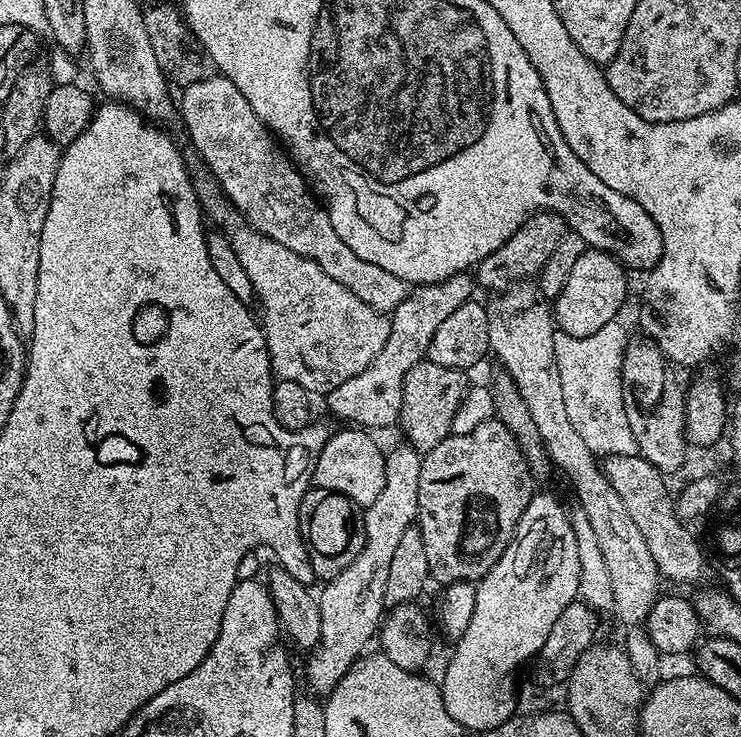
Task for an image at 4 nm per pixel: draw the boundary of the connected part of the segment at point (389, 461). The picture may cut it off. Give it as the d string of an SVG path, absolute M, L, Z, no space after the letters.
M400 442L400 445L391 453L385 455L385 482L381 494L373 504L365 507L364 514L364 540L360 544L360 552L350 563L343 568L333 580L323 585L324 589L318 592L320 605L320 643L307 653L308 656L308 684L316 692L329 694L336 688L336 683L350 670L357 657L365 655L368 643L373 643L378 632L378 625L386 612L384 595L386 594L386 578L390 574L390 561L394 549L402 534L413 527L418 520L418 474L420 473L421 453L417 452L411 444Z

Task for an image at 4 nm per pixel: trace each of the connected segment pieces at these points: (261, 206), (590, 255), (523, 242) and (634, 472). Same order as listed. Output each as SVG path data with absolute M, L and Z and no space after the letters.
M217 74L211 76L209 80L183 85L181 92L184 93L178 96L178 116L184 119L184 128L188 131L197 154L204 159L205 166L209 168L205 169L220 185L228 201L236 207L237 212L247 220L251 228L256 228L274 242L280 242L282 246L290 246L294 254L302 254L318 262L318 266L322 266L322 270L326 270L326 274L330 274L334 282L342 282L346 290L358 294L358 298L362 298L362 302L366 302L374 310L391 314L407 298L410 288L402 278L390 274L390 270L382 270L382 266L374 266L374 262L366 262L358 258L358 254L354 254L354 250L350 250L350 246L346 246L346 242L338 238L338 230L334 230L327 211L310 191L300 169L289 159L285 149L278 143L277 137L269 132L268 127L258 118L258 114L250 110L250 102L242 98L242 90L238 90L234 82Z
M588 248L574 270L562 286L554 301L556 327L559 331L574 338L586 338L597 330L602 330L610 321L617 319L624 308L624 299L628 296L628 276L625 265L608 252L599 252L597 248Z
M533 212L526 217L522 226L514 230L512 237L498 250L494 250L485 260L480 261L474 268L474 280L477 285L489 288L489 293L499 294L505 288L513 287L529 278L539 277L546 266L550 254L554 254L558 242L569 232L567 220L556 212Z
M610 456L603 461L604 477L614 486L618 498L626 505L631 520L642 530L646 546L654 557L656 568L663 579L678 584L694 584L706 572L707 555L699 539L687 532L685 521L676 510L673 493L668 493L665 473L659 472L645 456Z

